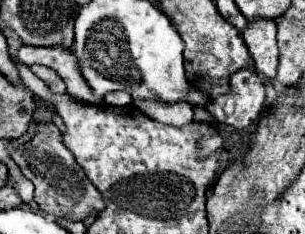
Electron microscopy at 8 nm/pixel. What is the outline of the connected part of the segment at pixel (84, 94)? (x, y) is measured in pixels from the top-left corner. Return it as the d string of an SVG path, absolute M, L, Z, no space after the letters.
M22 47L18 51L18 59L24 65L46 65L50 69L54 69L66 83L68 93L84 103L104 103L100 97L96 97L92 93L92 89L88 89L88 83L84 81L82 73L80 73L80 65L76 61L76 55L72 53L72 49L60 49L60 47L52 47L52 49L40 49L40 47Z

